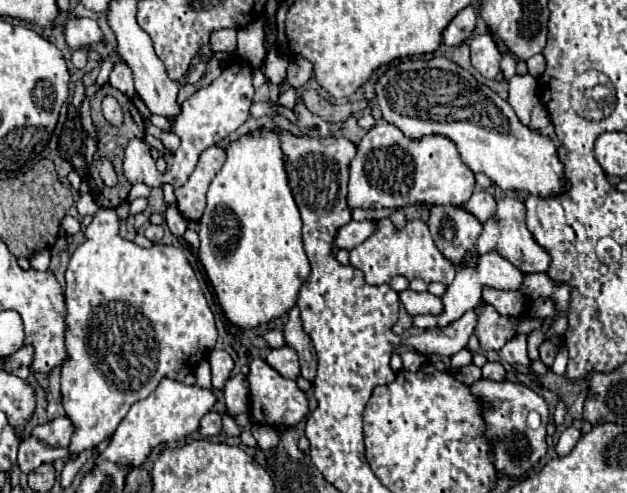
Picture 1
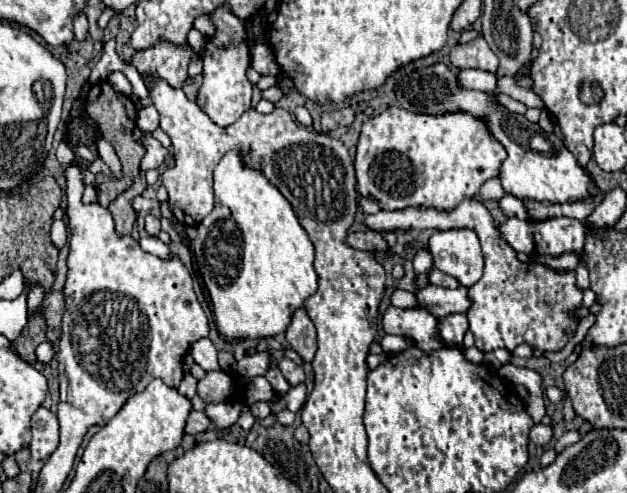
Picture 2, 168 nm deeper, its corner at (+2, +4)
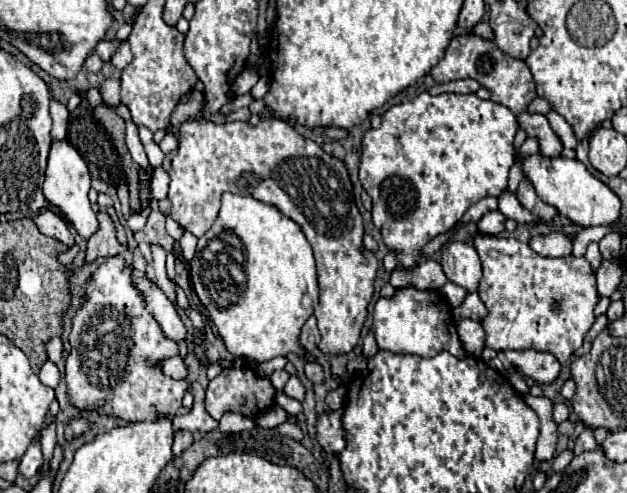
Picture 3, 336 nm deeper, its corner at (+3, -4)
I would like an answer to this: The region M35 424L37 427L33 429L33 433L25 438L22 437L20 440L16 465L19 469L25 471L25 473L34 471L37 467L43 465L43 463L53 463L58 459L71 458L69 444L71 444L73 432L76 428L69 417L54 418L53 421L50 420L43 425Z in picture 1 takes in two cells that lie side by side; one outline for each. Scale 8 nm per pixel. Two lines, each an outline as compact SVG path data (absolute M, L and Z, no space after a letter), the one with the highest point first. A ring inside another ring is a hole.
M69 417L54 418L53 421L48 421L43 425L35 423L37 427L33 429L33 433L37 439L42 439L48 443L50 447L66 447L69 448L73 432L76 430Z
M34 435L21 438L16 465L30 473L43 463L53 463L58 459L71 458L71 451L66 447L50 447L48 443Z

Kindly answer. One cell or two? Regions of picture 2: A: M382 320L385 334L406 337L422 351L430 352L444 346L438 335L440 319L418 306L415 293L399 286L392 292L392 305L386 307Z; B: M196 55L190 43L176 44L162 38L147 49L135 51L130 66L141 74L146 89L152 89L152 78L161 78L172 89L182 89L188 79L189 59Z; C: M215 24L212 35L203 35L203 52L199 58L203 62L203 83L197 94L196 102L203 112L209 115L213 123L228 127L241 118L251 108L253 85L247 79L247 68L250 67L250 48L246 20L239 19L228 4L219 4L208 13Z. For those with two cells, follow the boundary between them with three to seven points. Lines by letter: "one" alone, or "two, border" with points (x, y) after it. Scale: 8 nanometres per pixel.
A: two, border (392, 305), (401, 308), (417, 306)
B: one
C: one

